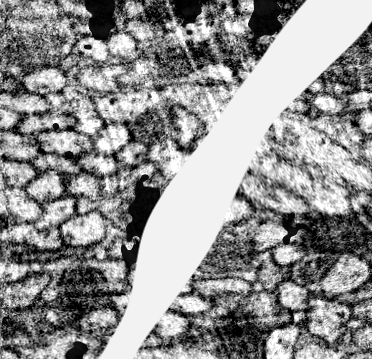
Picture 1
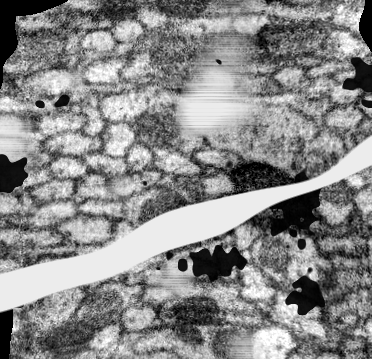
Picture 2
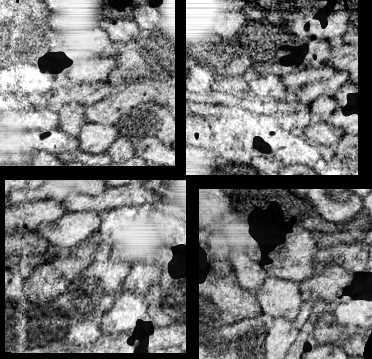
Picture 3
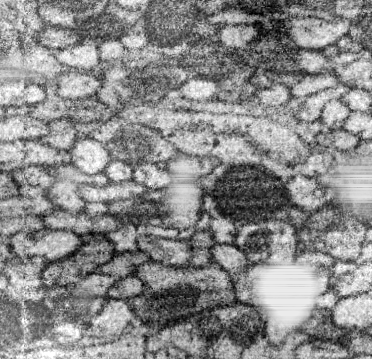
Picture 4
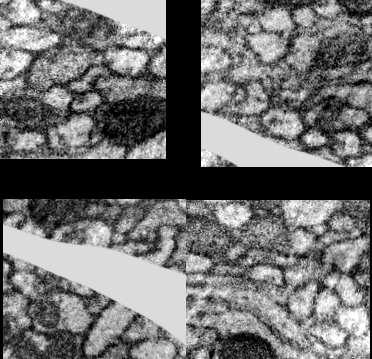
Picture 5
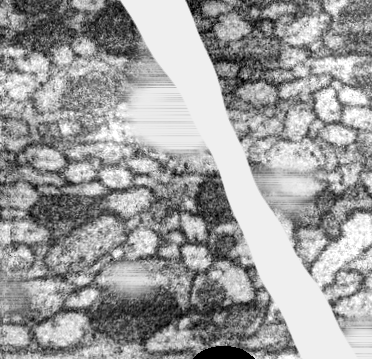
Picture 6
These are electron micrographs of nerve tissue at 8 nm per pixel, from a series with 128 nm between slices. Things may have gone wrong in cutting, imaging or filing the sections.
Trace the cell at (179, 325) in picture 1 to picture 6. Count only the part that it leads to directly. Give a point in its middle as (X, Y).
(63, 333)

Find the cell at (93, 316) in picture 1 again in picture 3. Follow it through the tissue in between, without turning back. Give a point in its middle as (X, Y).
(85, 333)

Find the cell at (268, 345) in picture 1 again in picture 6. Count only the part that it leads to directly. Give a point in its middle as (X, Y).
(358, 233)

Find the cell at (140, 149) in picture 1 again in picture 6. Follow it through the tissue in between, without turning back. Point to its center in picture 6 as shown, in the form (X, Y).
(81, 172)

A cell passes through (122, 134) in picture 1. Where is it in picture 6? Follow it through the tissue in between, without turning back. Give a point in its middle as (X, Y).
(43, 158)

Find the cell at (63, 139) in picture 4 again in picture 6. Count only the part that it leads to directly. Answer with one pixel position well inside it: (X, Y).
(8, 135)

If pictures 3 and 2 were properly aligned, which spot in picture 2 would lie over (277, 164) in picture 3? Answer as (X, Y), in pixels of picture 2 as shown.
(286, 157)

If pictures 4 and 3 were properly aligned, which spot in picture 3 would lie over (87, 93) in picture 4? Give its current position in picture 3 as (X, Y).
(82, 76)

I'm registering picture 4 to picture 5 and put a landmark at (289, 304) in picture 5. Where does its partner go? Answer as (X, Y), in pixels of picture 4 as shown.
(283, 122)

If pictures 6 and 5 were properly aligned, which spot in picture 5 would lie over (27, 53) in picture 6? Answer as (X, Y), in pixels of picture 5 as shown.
(255, 9)

